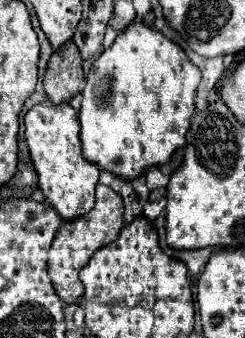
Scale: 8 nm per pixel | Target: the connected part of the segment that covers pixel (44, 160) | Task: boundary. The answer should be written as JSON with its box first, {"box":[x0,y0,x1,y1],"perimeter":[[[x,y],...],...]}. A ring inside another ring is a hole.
{"box":[24,104,100,220],"perimeter":[[[36,104],[24,116],[26,142],[30,148],[30,158],[38,174],[38,186],[42,188],[46,200],[56,208],[64,220],[74,220],[94,206],[94,188],[98,184],[100,168],[92,162],[84,162],[80,154],[80,124],[78,112],[70,104]]]}

